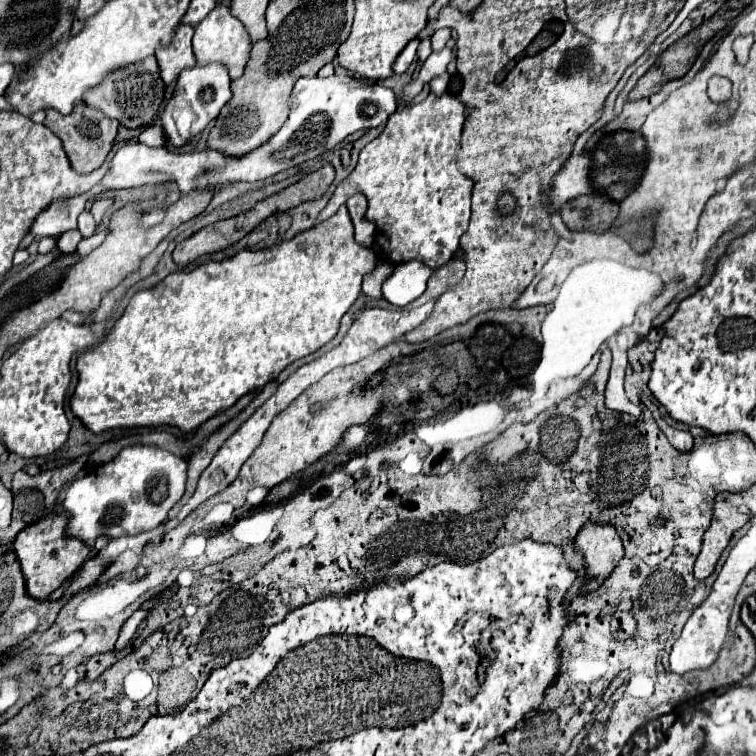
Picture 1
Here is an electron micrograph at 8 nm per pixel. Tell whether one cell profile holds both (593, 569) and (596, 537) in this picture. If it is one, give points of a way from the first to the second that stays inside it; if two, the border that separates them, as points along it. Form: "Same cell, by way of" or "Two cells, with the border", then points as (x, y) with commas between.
Same cell, by way of (591, 555)

